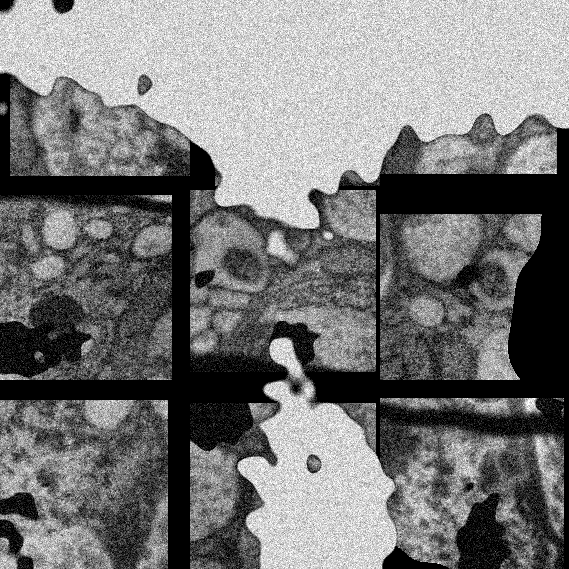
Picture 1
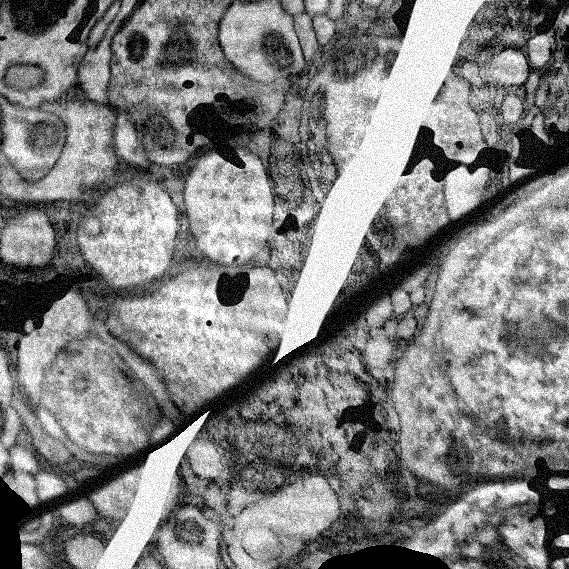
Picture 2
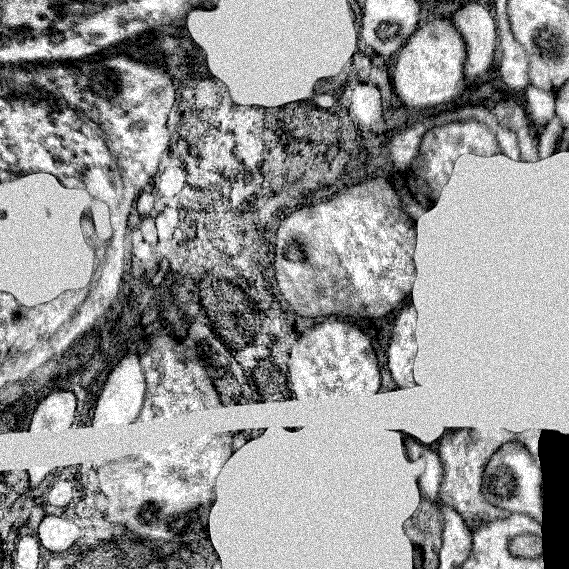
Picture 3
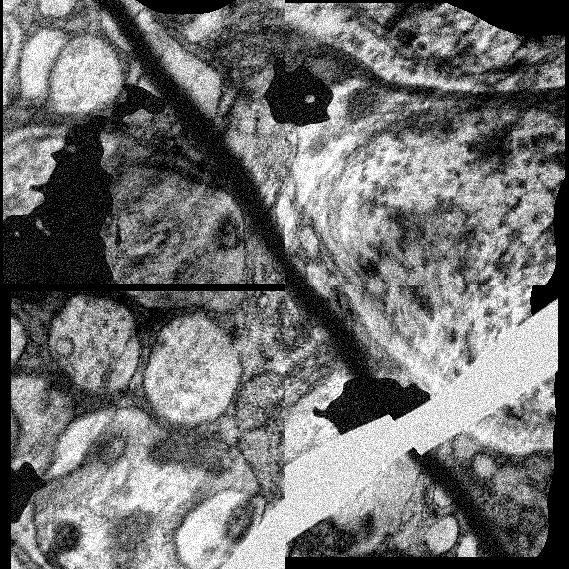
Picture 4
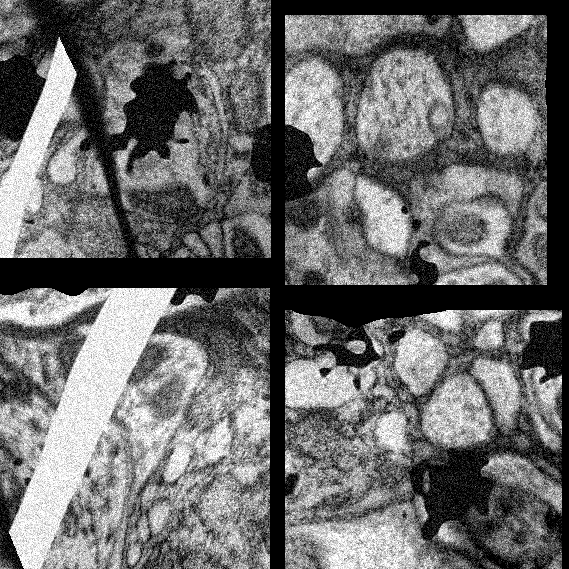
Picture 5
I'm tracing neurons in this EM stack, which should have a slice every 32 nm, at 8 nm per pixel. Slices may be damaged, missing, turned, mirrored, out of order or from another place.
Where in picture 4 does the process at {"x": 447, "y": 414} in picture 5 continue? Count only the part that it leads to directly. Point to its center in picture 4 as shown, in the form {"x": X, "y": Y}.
{"x": 86, "y": 78}

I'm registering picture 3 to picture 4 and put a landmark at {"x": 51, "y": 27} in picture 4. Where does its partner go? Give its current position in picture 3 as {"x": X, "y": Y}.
{"x": 466, "y": 3}

